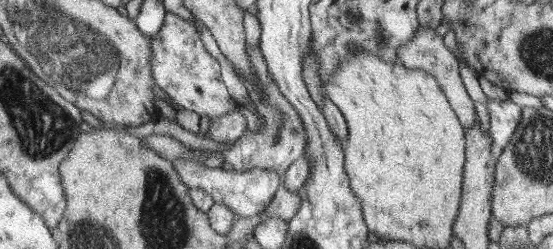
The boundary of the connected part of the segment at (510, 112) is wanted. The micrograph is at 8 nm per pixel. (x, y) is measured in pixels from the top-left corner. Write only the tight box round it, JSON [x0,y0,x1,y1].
[486,99,522,158]

